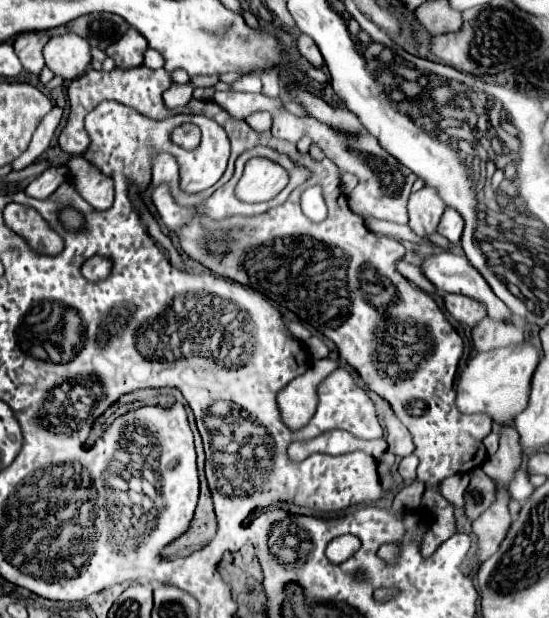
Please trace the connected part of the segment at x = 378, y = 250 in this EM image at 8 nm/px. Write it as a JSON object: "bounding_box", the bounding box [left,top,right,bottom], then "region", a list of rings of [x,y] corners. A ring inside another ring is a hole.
{"bounding_box":[178,105,492,557],"region":[[[218,105],[216,123],[226,129],[232,143],[232,157],[224,181],[232,177],[236,157],[256,145],[266,145],[278,153],[290,155],[294,163],[308,167],[310,179],[302,183],[286,203],[258,217],[226,221],[212,221],[206,217],[196,219],[178,235],[182,251],[216,275],[250,285],[270,301],[294,311],[304,323],[336,343],[339,361],[315,360],[304,375],[290,381],[278,393],[282,421],[290,429],[300,429],[312,419],[316,411],[318,383],[338,369],[341,362],[358,371],[366,387],[392,405],[396,417],[408,427],[416,445],[414,455],[420,459],[418,479],[426,483],[422,505],[436,517],[420,547],[422,557],[430,557],[440,543],[456,533],[454,507],[438,493],[438,485],[454,473],[472,471],[484,463],[486,449],[482,441],[492,429],[490,415],[466,415],[456,407],[454,379],[464,353],[464,341],[448,323],[434,297],[396,271],[394,263],[404,255],[402,243],[368,231],[362,217],[352,213],[348,205],[346,209],[342,207],[342,171],[330,159],[314,161],[312,157],[304,157],[294,145],[274,139],[270,133],[256,133],[244,121],[230,119],[230,115]],[[310,185],[322,185],[324,189],[328,217],[322,223],[312,223],[300,209],[300,193]],[[228,253],[236,255],[236,263],[222,261]]]}

